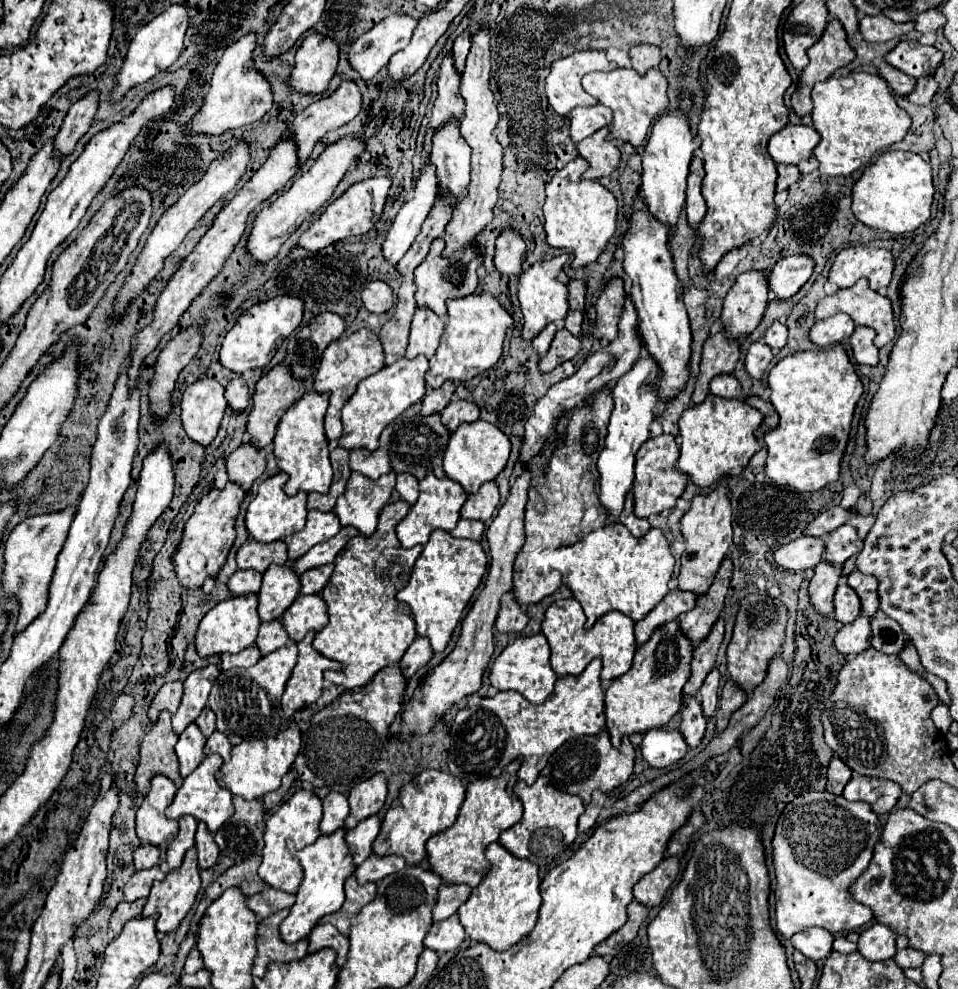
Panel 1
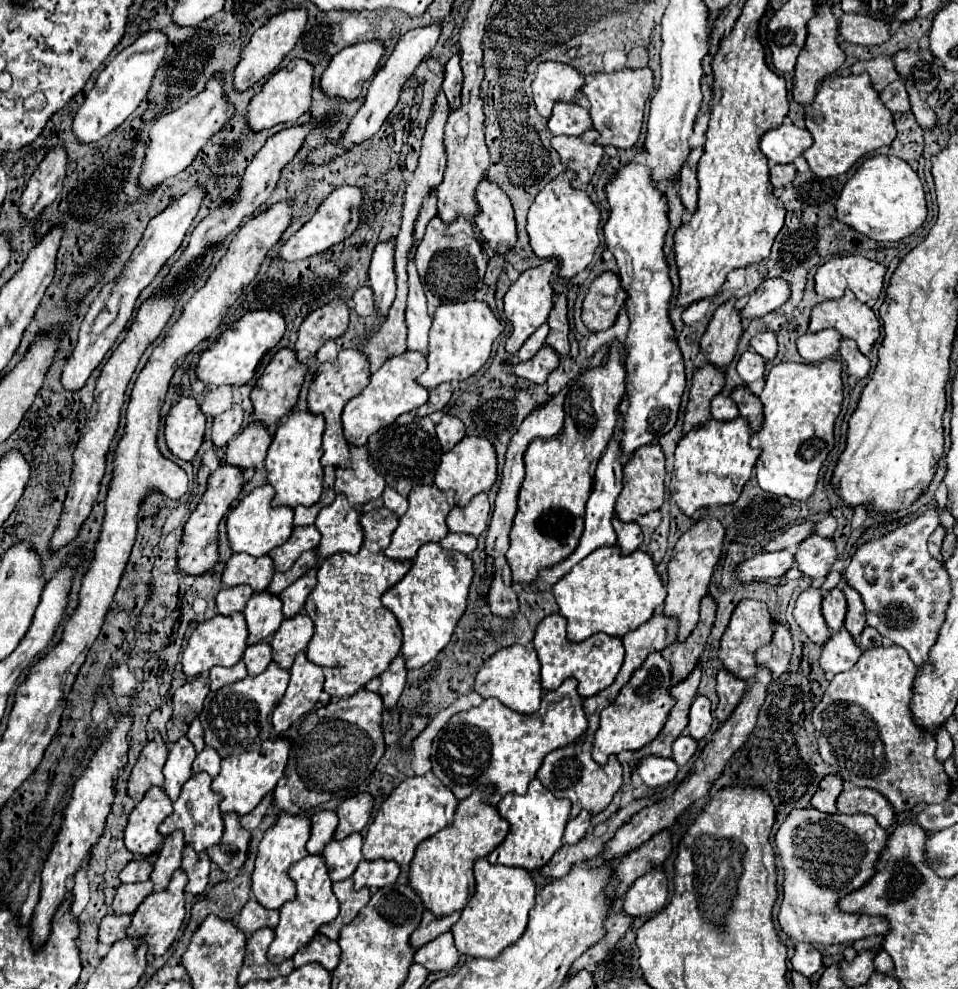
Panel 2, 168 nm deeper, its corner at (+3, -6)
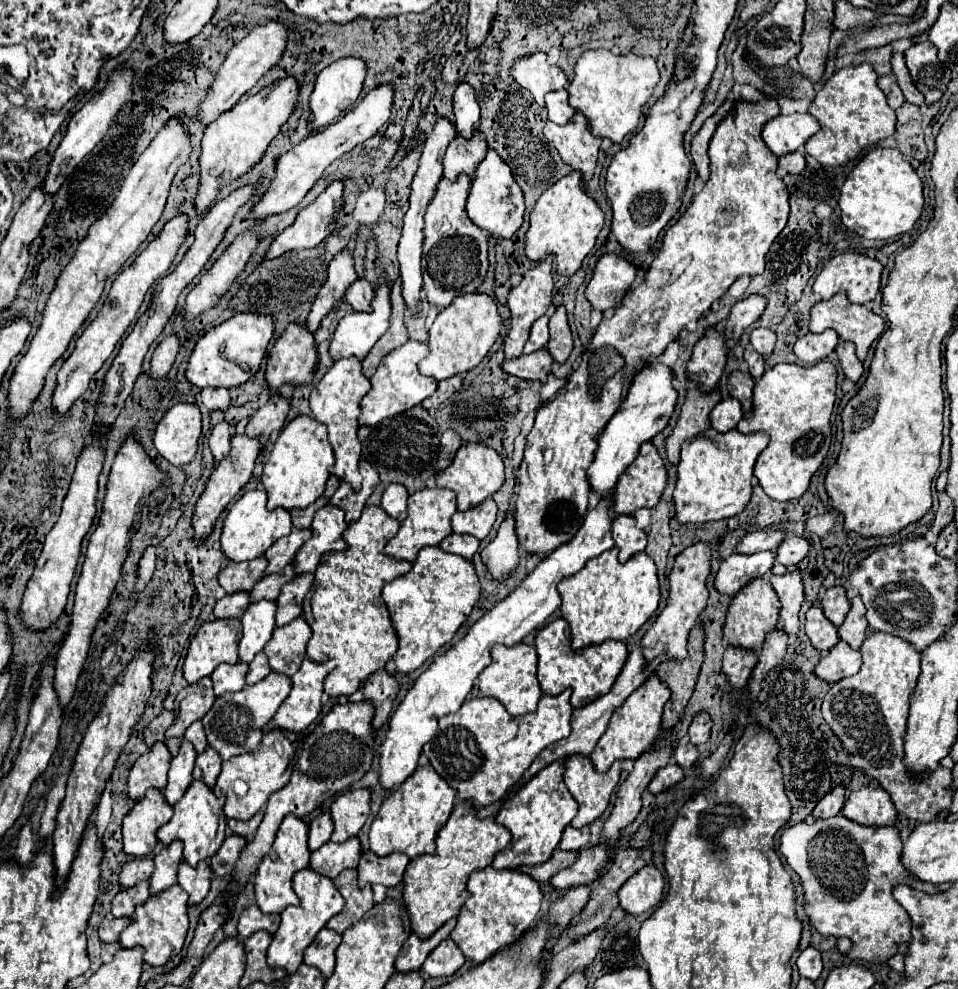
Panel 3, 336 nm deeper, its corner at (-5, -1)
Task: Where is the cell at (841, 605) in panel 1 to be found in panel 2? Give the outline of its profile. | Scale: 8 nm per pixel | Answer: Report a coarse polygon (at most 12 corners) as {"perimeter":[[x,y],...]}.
{"perimeter":[[840,588],[828,592],[822,614],[832,632],[844,626],[846,596]]}

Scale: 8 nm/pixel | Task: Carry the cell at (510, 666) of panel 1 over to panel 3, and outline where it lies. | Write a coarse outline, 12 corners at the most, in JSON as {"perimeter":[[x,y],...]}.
{"perimeter":[[496,645],[478,677],[482,695],[514,717],[542,697],[532,645]]}

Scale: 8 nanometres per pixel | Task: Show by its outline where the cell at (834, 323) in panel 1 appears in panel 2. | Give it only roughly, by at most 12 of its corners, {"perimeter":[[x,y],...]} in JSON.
{"perimeter":[[836,330],[806,332],[796,340],[804,362],[822,362],[838,352]]}

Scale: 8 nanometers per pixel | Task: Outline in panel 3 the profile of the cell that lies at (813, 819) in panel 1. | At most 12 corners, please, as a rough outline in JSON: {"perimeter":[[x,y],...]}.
{"perimeter":[[844,815],[784,829],[822,935],[888,963],[912,941],[896,827]]}

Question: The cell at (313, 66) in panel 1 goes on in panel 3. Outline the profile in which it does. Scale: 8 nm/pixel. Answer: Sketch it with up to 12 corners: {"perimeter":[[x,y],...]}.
{"perimeter":[[262,89],[206,127],[198,217],[262,159],[298,99]]}

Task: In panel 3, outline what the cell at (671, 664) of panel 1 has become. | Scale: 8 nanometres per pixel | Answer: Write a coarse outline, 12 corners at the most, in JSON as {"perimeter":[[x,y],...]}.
{"perimeter":[[646,679],[590,753],[598,773],[638,759],[660,733],[670,689]]}

